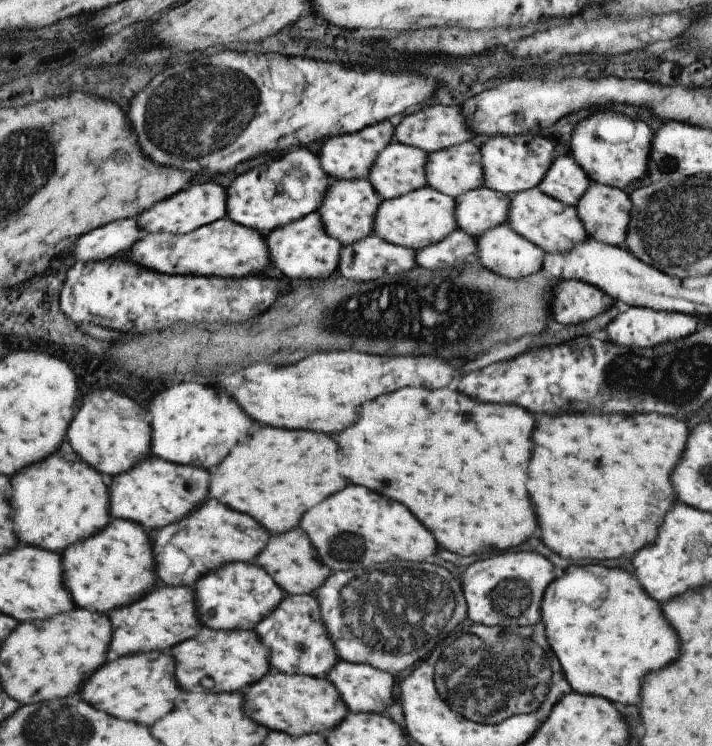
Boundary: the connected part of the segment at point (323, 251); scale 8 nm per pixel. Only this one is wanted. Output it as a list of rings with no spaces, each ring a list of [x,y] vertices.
[[[318,211],[303,216],[279,229],[274,229],[269,232],[265,241],[269,246],[271,262],[276,268],[279,268],[288,278],[306,280],[307,282],[332,276],[337,271],[339,256],[344,246],[326,232]]]

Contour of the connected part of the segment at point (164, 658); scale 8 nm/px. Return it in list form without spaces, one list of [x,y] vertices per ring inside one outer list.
[[[165,651],[111,658],[84,682],[84,700],[120,720],[152,726],[156,720],[164,718],[170,708],[174,708],[174,700],[182,696],[182,690],[174,678],[174,662],[174,655]]]

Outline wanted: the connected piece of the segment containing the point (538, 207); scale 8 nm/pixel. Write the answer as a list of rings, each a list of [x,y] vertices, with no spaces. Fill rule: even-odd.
[[[538,187],[516,193],[512,198],[509,204],[509,222],[506,224],[525,239],[543,248],[546,253],[571,251],[575,245],[590,238],[574,207],[545,195]]]

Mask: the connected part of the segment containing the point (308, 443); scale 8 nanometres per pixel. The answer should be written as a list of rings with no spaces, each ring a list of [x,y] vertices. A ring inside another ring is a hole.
[[[256,428],[246,444],[232,448],[232,454],[216,468],[210,468],[210,498],[220,500],[222,504],[254,516],[270,534],[284,534],[298,526],[302,514],[320,504],[334,492],[340,492],[346,486],[342,476],[342,456],[338,444],[320,432],[304,430],[282,430],[282,428]]]

